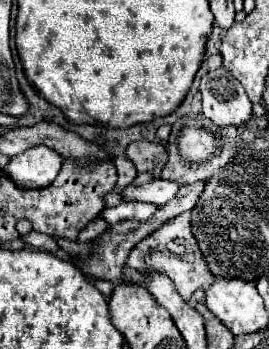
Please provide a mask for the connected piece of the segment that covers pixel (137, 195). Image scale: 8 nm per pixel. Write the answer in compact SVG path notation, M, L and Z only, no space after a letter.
M154 179L150 183L142 183L142 185L134 185L130 183L128 187L124 187L120 191L122 201L144 201L144 203L154 203L154 205L166 205L166 201L170 201L174 197L174 193L178 191L178 185L174 185L172 181L162 181L162 179Z

